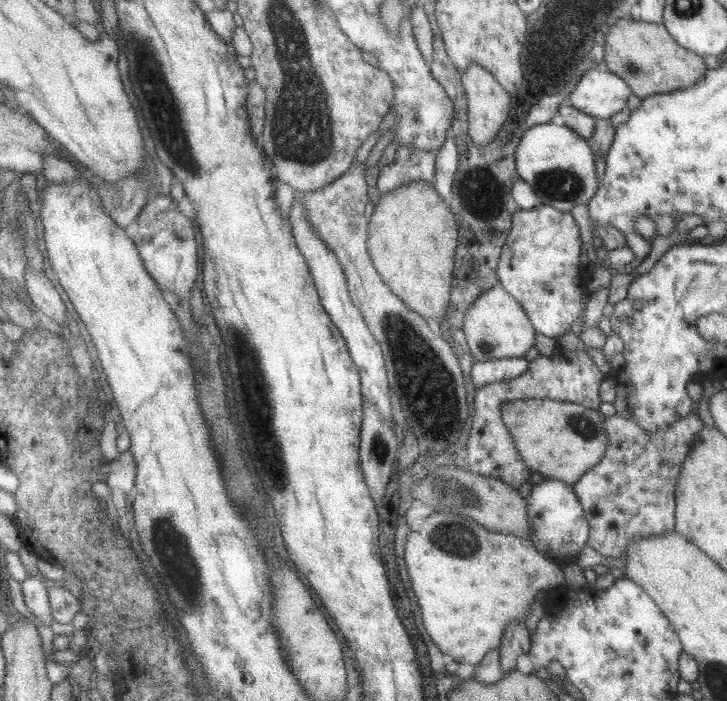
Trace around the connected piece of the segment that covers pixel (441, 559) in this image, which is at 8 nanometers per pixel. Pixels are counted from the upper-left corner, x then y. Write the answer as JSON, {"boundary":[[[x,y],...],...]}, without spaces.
{"boundary":[[[438,510],[424,518],[419,528],[410,532],[404,557],[431,638],[449,659],[475,667],[490,650],[501,646],[509,624],[524,624],[538,592],[565,585],[561,567],[545,558],[531,539],[489,530],[474,518],[457,513]]]}

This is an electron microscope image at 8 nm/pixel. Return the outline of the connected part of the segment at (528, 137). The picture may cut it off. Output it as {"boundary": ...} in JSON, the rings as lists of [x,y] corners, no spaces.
{"boundary":[[[546,122],[533,126],[523,136],[517,148],[517,170],[521,178],[535,189],[542,204],[567,212],[573,206],[585,205],[596,194],[599,184],[593,167],[594,153],[589,142],[573,130]]]}

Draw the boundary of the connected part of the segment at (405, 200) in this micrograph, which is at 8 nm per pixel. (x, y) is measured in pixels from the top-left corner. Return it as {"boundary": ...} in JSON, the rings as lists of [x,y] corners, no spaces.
{"boundary":[[[409,182],[389,194],[382,195],[374,207],[368,226],[368,251],[373,258],[373,265],[384,277],[385,282],[413,310],[421,313],[426,319],[441,324],[449,310],[450,292],[453,275],[458,270],[455,256],[458,254],[459,226],[449,202],[439,196],[429,182]]]}

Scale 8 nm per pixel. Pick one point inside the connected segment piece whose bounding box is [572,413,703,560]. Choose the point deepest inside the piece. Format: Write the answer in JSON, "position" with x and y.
{"position":[630,492]}

